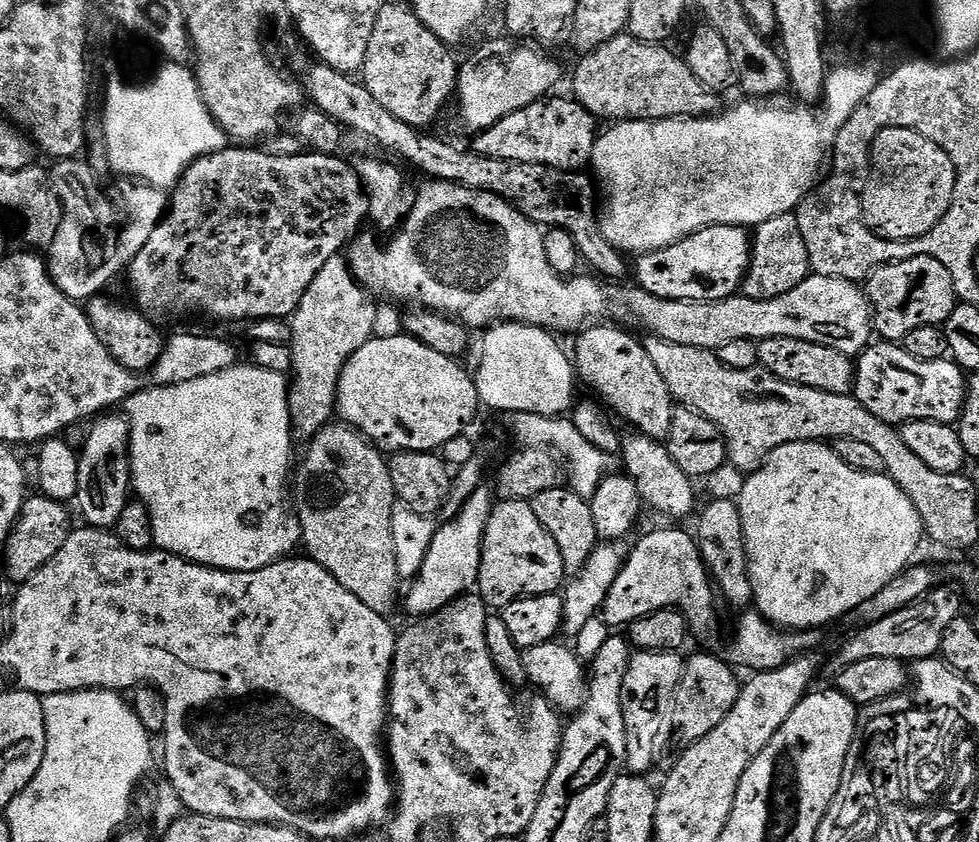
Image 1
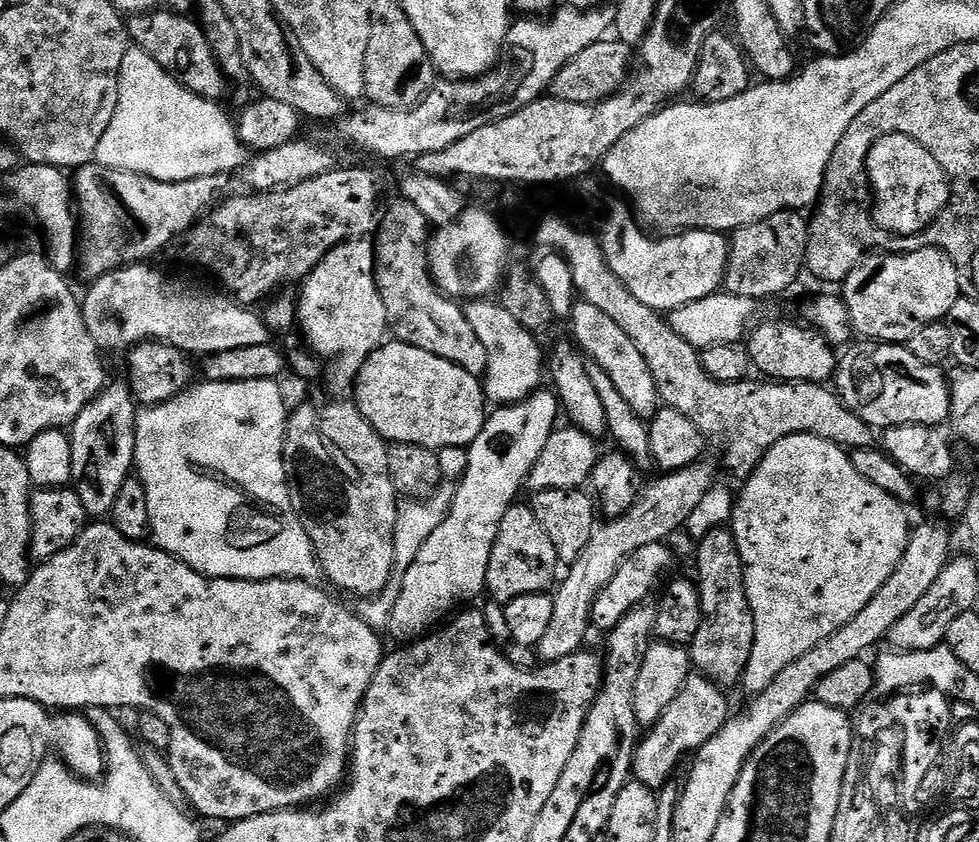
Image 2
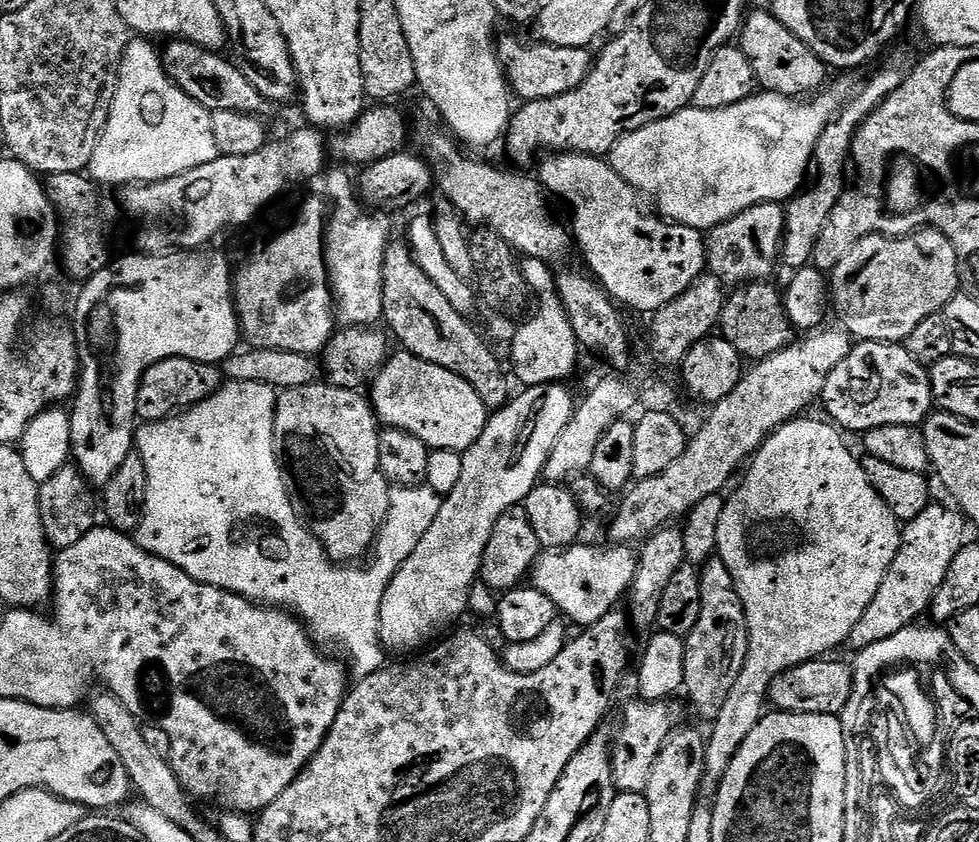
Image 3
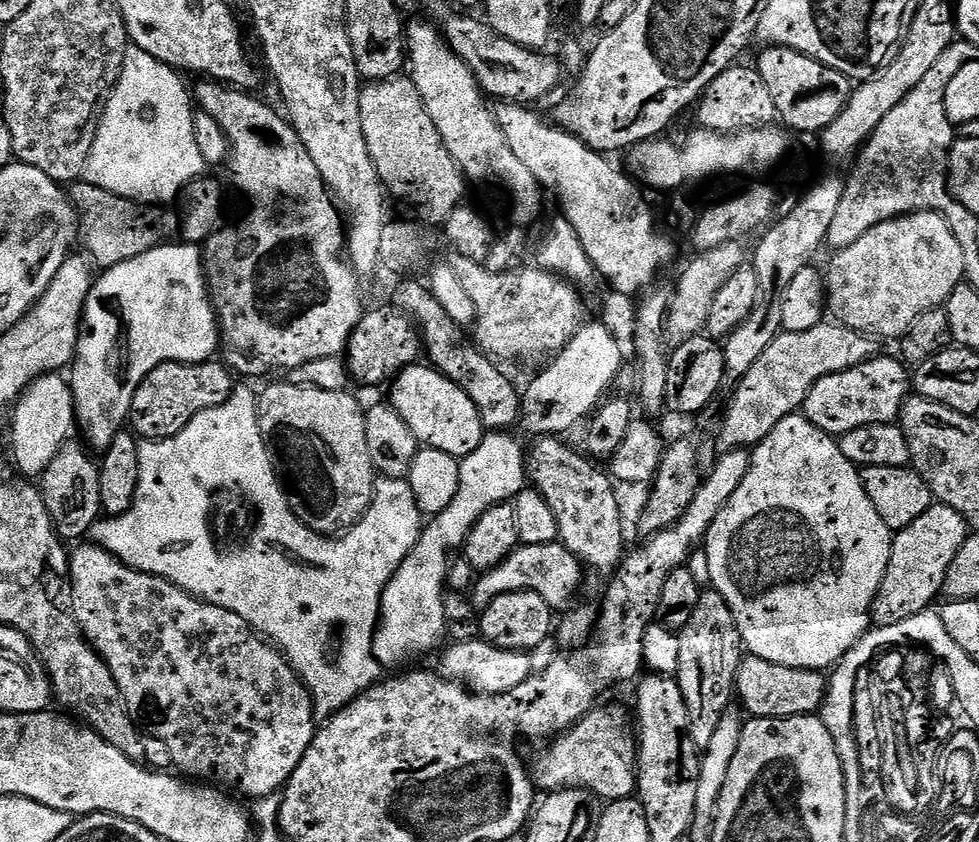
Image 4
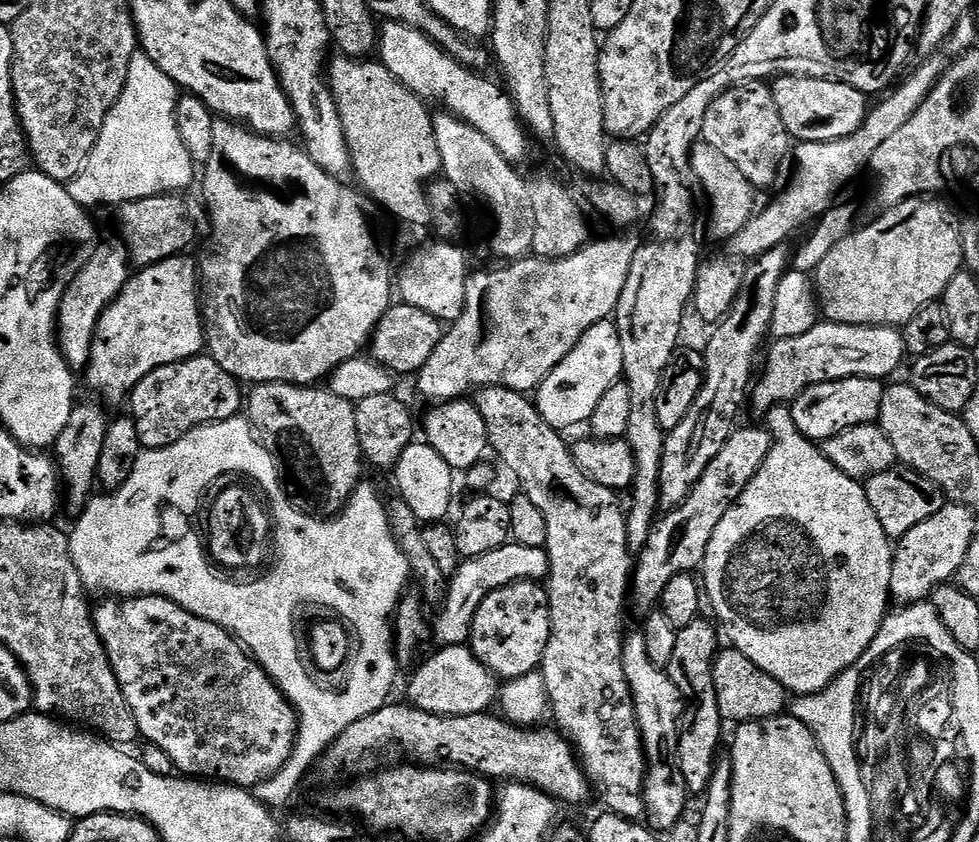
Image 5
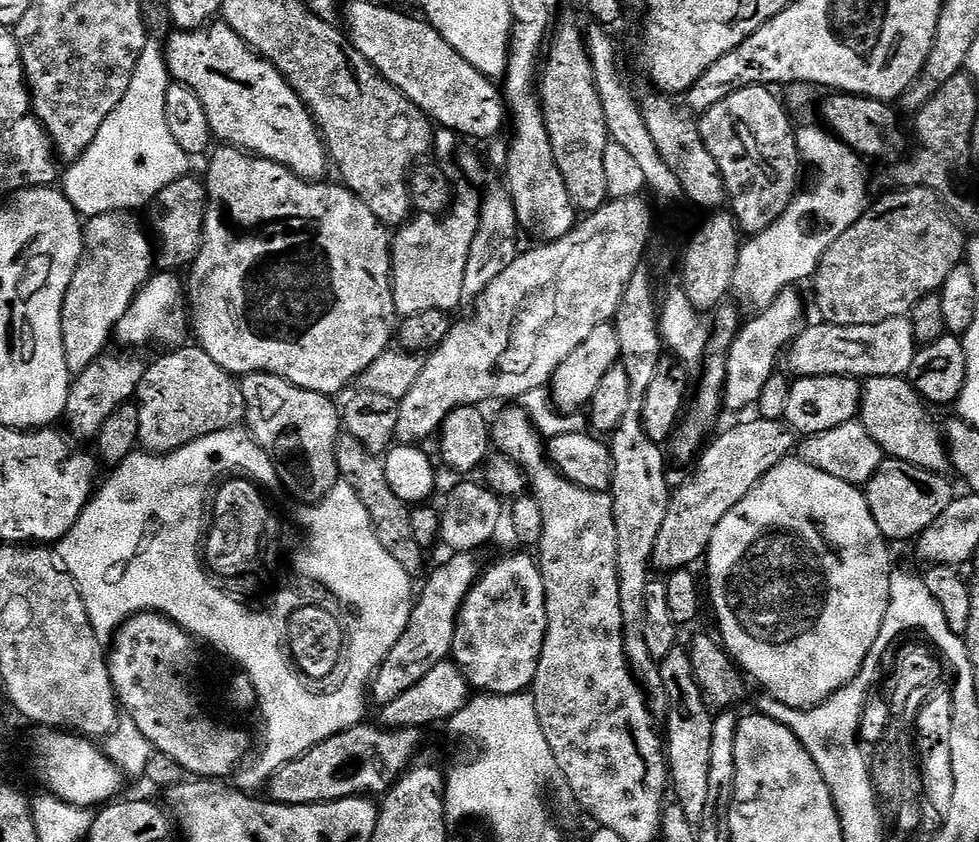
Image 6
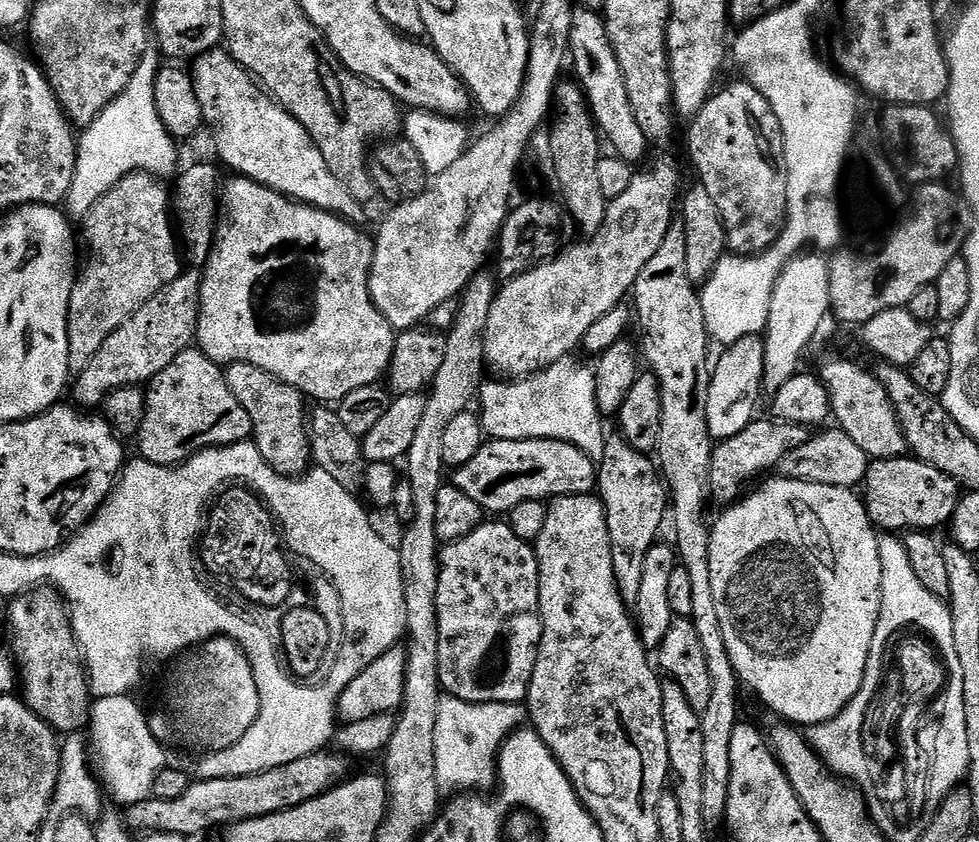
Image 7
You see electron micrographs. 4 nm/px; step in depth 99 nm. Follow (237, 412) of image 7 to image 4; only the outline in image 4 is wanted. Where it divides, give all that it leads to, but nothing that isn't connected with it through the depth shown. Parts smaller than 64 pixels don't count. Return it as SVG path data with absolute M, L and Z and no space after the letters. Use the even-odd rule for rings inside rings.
M170 363L158 366L134 394L130 428L140 440L165 440L182 431L202 410L222 406L234 391L233 373L223 363Z

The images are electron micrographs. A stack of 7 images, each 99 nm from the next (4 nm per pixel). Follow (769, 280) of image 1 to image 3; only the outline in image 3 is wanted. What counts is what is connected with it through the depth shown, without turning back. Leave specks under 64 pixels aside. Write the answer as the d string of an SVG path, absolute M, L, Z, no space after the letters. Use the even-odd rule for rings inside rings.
M783 203L750 206L742 214L714 226L706 240L707 271L725 286L764 282L781 263L787 211Z

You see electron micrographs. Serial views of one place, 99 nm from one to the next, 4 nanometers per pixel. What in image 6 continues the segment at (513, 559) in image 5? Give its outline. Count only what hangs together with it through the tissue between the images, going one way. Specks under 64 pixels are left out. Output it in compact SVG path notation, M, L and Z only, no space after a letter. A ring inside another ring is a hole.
M458 552L449 557L445 564L440 564L433 572L431 569L427 573L423 581L424 589L421 592L419 589L415 597L410 622L402 638L394 642L394 650L386 654L376 675L371 677L370 696L377 700L377 705L383 706L394 702L394 698L402 698L402 694L406 694L410 686L418 686L418 682L422 682L422 678L426 678L426 674L430 674L434 666L451 657L460 607L466 594L470 594L475 586L482 568L481 565L476 565L477 557L471 552Z

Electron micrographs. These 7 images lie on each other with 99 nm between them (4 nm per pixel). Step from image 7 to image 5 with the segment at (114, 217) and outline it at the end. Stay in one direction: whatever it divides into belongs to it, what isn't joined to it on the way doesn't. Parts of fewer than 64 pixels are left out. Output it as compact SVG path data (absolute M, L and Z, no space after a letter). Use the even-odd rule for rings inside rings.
M123 247L104 248L96 252L76 272L76 277L67 281L64 295L60 298L58 313L58 347L64 361L73 370L87 369L91 358L92 339L95 337L96 326L100 315L119 295L124 284L130 277L130 256Z

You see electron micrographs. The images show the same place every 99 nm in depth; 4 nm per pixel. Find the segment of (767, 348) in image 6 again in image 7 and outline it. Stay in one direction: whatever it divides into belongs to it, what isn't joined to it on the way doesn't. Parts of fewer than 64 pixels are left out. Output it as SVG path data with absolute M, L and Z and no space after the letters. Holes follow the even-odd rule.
M747 336L723 349L720 361L711 369L712 381L706 398L706 418L713 441L719 442L742 434L746 426L757 419L756 407L764 392L763 354L764 341L760 336Z

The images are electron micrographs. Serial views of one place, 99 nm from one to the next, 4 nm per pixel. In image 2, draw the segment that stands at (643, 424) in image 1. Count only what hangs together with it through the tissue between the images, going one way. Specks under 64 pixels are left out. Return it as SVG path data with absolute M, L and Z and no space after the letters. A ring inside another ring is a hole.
M583 302L574 304L570 323L572 323L570 336L578 345L579 351L592 357L603 370L606 370L611 381L614 382L615 389L630 404L634 414L643 418L655 416L662 404L658 386L654 374L650 372L650 366L646 366L646 358L642 358L638 346L630 342L630 334L626 334L622 326L618 326L606 314L602 314L598 306L590 306Z

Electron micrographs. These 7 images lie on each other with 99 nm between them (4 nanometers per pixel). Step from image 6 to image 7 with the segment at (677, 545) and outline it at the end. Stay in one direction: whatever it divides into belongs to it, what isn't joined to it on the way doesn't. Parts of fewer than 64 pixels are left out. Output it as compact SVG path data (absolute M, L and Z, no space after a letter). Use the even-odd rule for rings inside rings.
M757 418L757 419L753 420L751 424L748 424L746 426L746 430L742 430L742 434L734 434L734 438L730 438L729 440L719 441L719 443L717 443L715 445L715 447L713 447L713 449L712 449L712 494L711 494L711 499L713 501L715 501L715 503L716 503L716 500L718 503L724 504L724 505L720 505L720 506L731 506L731 505L737 503L737 501L739 501L742 496L742 491L740 492L740 487L742 487L743 484L747 482L747 480L752 480L755 478L755 476L760 476L763 474L763 472L770 471L771 468L775 469L786 458L786 454L790 454L790 450L794 450L798 446L802 446L810 438L809 429L805 428L804 425L802 425L802 424L789 424L787 422L781 422L779 419L776 419L776 418L771 418L771 419L772 420L763 420L763 418Z

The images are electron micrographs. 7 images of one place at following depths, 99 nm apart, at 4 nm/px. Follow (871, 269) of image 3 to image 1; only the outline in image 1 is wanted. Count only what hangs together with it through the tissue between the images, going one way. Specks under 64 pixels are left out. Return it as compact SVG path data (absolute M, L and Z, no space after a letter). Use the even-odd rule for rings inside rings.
M929 255L882 265L868 277L866 295L872 305L875 335L888 342L903 342L910 330L922 326L944 325L958 303L946 267Z

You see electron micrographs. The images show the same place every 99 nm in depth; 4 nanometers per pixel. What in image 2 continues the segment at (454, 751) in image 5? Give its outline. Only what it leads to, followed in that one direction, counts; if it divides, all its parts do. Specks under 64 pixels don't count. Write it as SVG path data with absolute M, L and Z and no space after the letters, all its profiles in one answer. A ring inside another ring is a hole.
M699 674L689 675L688 681L682 686L678 698L674 698L666 706L664 713L656 719L656 723L643 733L632 754L631 775L635 783L645 784L648 788L659 790L673 779L672 771L676 763L685 756L691 757L703 744L710 742L718 730L730 718L728 700L724 697L725 689L707 680Z

